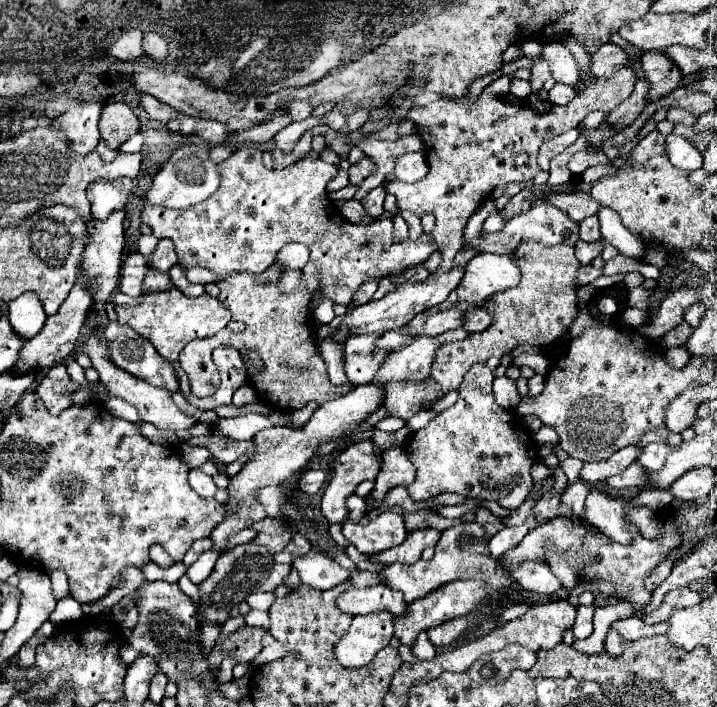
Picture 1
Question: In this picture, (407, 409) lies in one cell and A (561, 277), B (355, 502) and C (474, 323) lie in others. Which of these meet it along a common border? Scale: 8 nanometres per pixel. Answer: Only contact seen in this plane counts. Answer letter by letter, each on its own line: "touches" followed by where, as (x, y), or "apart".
A: touches (438, 384)
B: apart
C: apart

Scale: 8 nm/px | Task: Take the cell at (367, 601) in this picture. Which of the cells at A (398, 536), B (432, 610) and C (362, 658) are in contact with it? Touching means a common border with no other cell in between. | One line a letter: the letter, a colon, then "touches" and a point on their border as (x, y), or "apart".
A: apart
B: touches (406, 611)
C: touches (374, 613)

